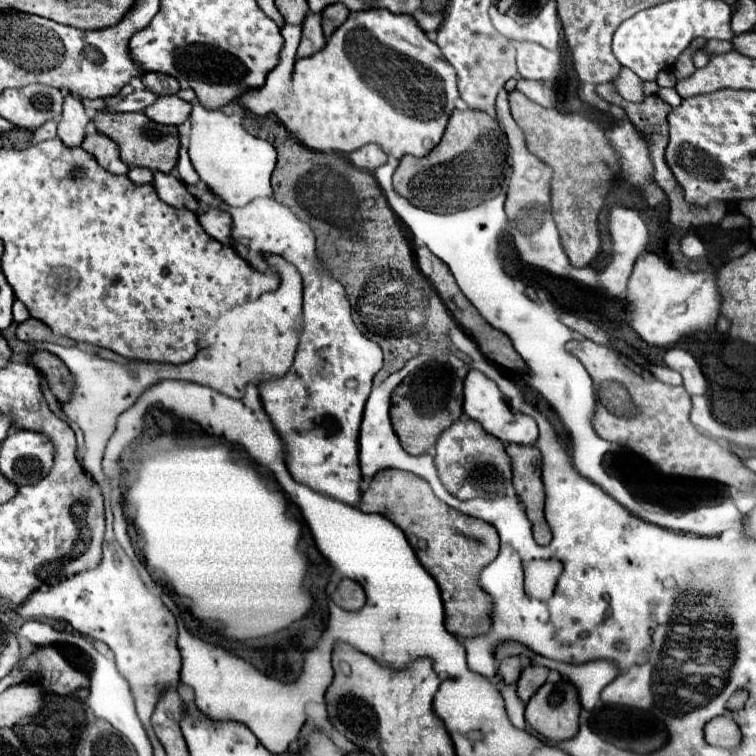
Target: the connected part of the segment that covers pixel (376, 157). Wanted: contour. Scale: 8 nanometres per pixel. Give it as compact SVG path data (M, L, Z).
M369 143L369 145L363 145L361 149L353 151L353 153L349 155L349 159L351 159L351 163L353 163L355 167L373 173L379 165L385 165L385 161L387 161L387 153L385 153L379 145Z

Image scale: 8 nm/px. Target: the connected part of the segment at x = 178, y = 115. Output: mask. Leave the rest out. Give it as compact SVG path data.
M165 95L165 97L159 97L153 105L145 107L143 113L155 123L181 125L191 113L191 103L179 99L177 95Z

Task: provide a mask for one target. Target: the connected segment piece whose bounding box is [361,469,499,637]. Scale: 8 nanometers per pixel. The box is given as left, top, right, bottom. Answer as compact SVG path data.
M383 469L361 495L361 511L379 513L393 521L411 543L413 551L441 589L445 607L445 627L457 637L475 637L489 631L491 601L479 587L479 571L499 553L499 535L487 521L463 515L439 501L431 485L415 473Z

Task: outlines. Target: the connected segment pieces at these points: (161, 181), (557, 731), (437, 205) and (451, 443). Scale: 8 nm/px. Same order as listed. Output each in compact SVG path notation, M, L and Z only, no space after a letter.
M155 171L155 173L153 173L153 187L155 187L157 195L159 195L165 203L169 203L169 205L173 205L173 207L177 207L177 209L189 209L189 211L197 211L197 209L199 209L197 199L195 199L195 197L185 189L185 185L183 185L177 177L173 177L173 175L165 175L165 173L161 173L161 171Z
M567 679L543 683L525 709L527 723L553 741L565 741L579 731L579 693Z
M455 109L451 113L451 119L447 123L447 129L445 129L439 145L427 157L419 159L413 155L405 155L401 159L401 163L393 175L395 191L401 193L405 199L409 199L413 205L423 207L427 211L435 211L435 213L455 213L459 209L479 205L481 201L495 197L501 191L501 181L505 179L503 169L505 169L507 153L493 153L493 149L489 149L489 145L493 145L493 133L503 133L503 129L499 127L499 121L493 119L491 115L487 115L485 111Z
M457 419L451 427L447 427L437 441L435 465L439 471L439 479L451 495L459 499L473 497L497 497L509 495L511 489L511 459L505 451L505 443L497 437L489 435L481 423L473 419Z

